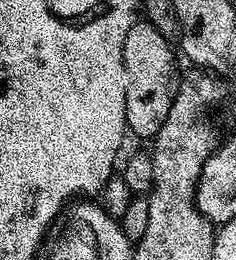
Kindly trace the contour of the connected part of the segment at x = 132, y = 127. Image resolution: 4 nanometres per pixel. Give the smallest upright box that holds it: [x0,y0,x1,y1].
[122,21,178,141]

